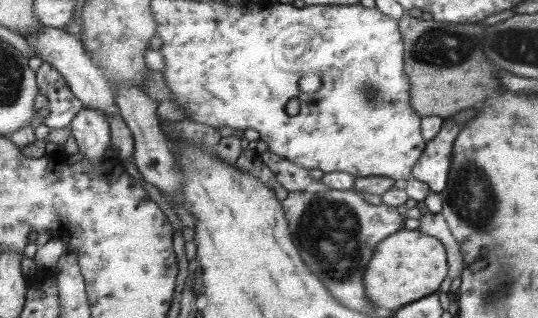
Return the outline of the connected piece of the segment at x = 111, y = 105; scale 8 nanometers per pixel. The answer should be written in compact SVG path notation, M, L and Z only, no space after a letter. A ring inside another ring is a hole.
M53 27L39 28L39 34L20 34L35 52L33 56L39 55L42 61L51 65L65 81L69 90L77 100L81 101L81 108L100 111L102 114L118 114L116 98L112 90L109 89L108 82L101 74L97 64L89 57L87 50L83 49L83 43L74 35L54 29Z

